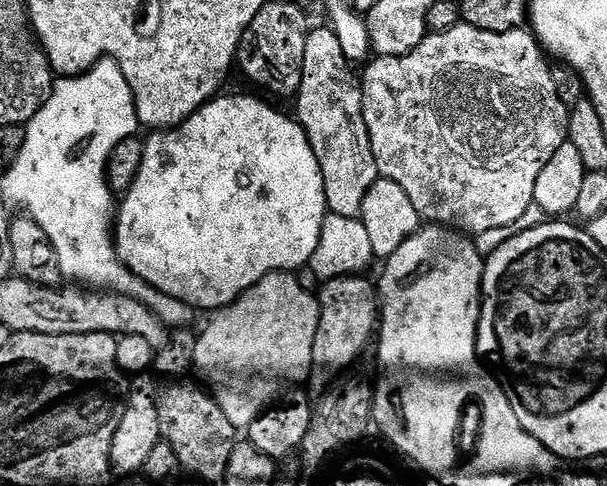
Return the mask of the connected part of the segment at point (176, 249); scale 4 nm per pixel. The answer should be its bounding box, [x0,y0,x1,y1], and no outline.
[113,94,329,310]

